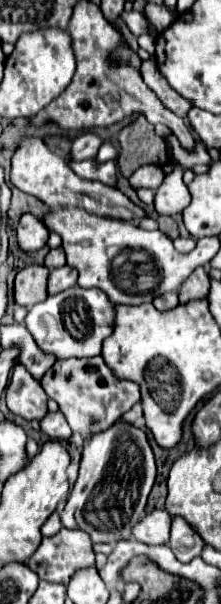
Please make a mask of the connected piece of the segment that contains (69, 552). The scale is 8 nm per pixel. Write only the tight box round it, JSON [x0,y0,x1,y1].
[29,528,95,586]

